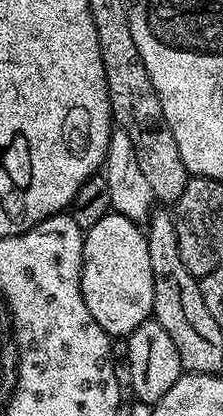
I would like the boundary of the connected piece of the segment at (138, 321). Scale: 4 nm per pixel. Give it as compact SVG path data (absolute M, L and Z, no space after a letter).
M108 213L84 235L84 255L80 270L80 287L90 308L109 336L133 334L153 317L154 276L150 272L150 252L145 231L124 215Z

